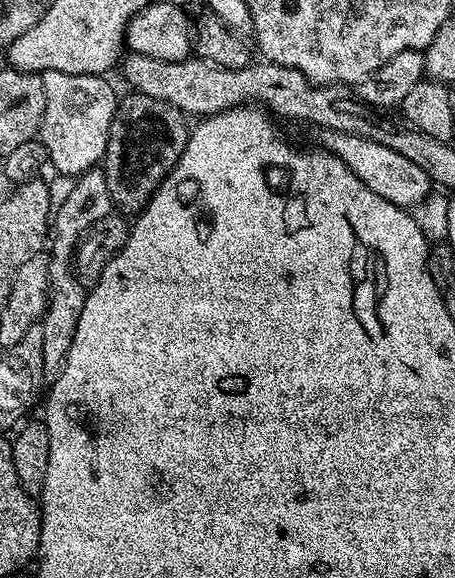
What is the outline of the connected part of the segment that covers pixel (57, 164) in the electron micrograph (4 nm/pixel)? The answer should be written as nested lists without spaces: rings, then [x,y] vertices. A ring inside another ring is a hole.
[[[48,71],[41,74],[44,83],[44,119],[40,140],[46,149],[49,164],[58,173],[69,179],[77,179],[82,173],[95,168],[106,156],[106,144],[110,138],[110,128],[114,113],[118,109],[119,94],[114,94],[112,86],[102,75],[64,75],[64,71]]]

